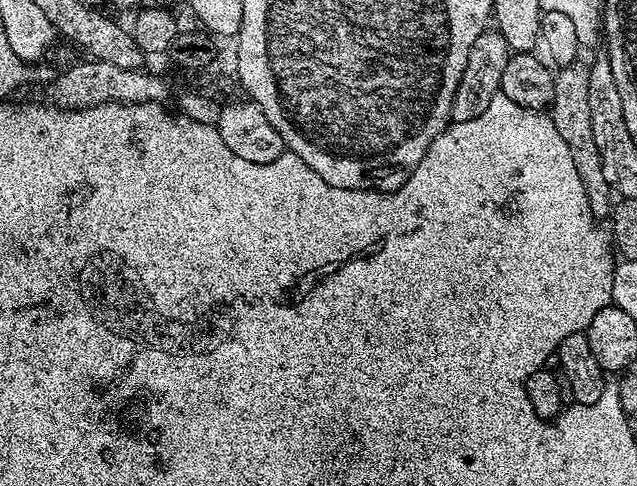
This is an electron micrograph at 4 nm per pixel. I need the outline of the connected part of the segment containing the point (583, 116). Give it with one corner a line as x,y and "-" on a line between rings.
565,64
555,73
555,77
554,98
550,109
552,121
554,126
558,126
558,134
562,134
562,142
566,142
566,150
570,150
570,158
574,158
574,167
578,169
578,178
582,178
582,186
586,186
593,213
600,218
607,217
614,203
614,192
602,174
602,158
598,154
598,146
594,146
594,130
590,127
588,64

